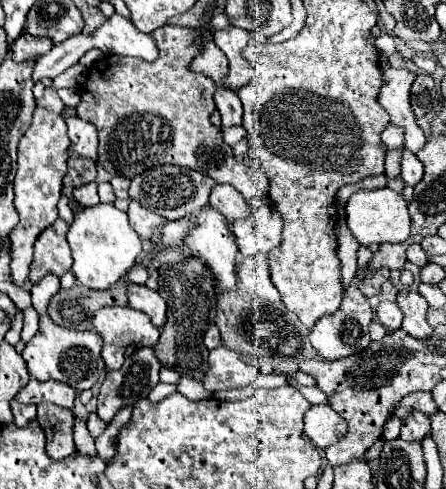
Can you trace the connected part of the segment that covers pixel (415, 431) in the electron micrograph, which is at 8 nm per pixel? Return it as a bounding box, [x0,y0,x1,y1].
[400,413,430,441]

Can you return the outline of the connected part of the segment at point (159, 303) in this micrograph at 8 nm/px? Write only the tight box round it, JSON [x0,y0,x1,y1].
[128,285,166,329]

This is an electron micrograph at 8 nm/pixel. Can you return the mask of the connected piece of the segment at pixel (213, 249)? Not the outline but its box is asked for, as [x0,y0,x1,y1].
[186,207,238,293]

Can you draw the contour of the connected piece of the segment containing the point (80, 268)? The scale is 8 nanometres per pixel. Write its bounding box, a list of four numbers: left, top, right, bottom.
[68,203,142,289]

